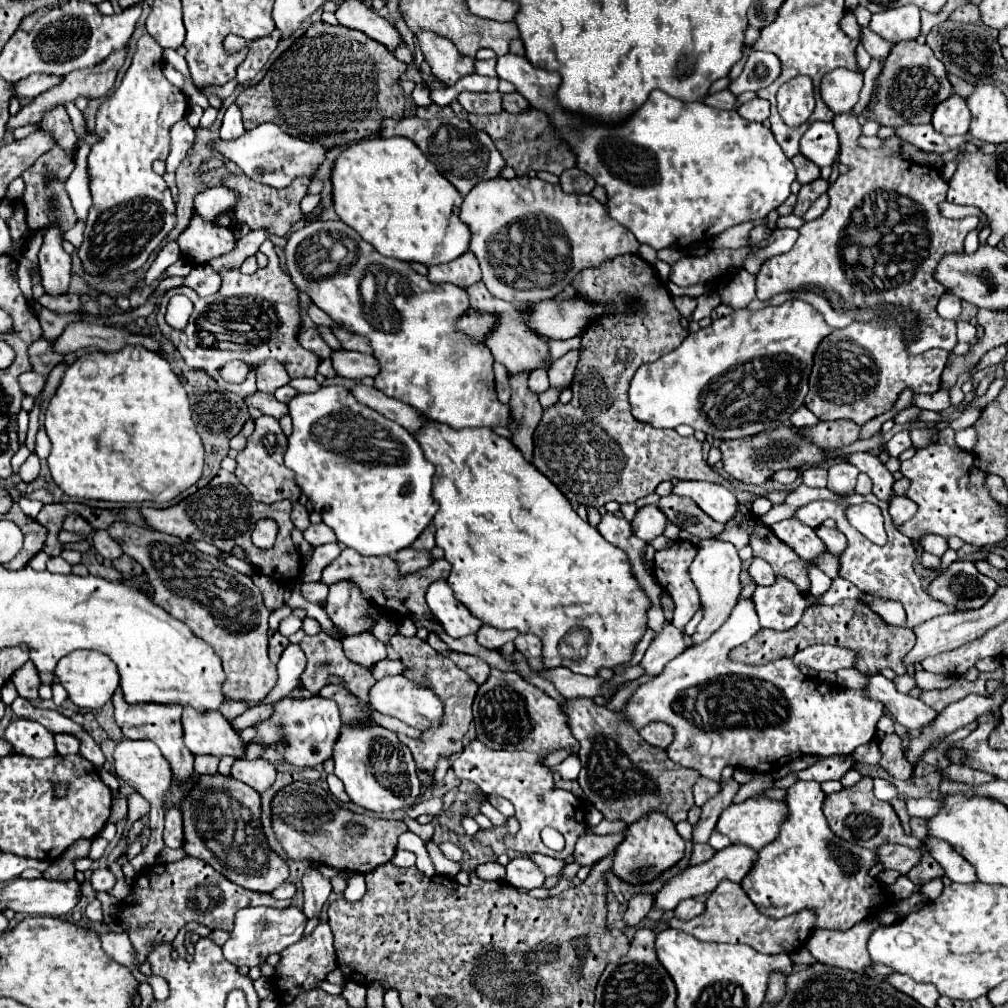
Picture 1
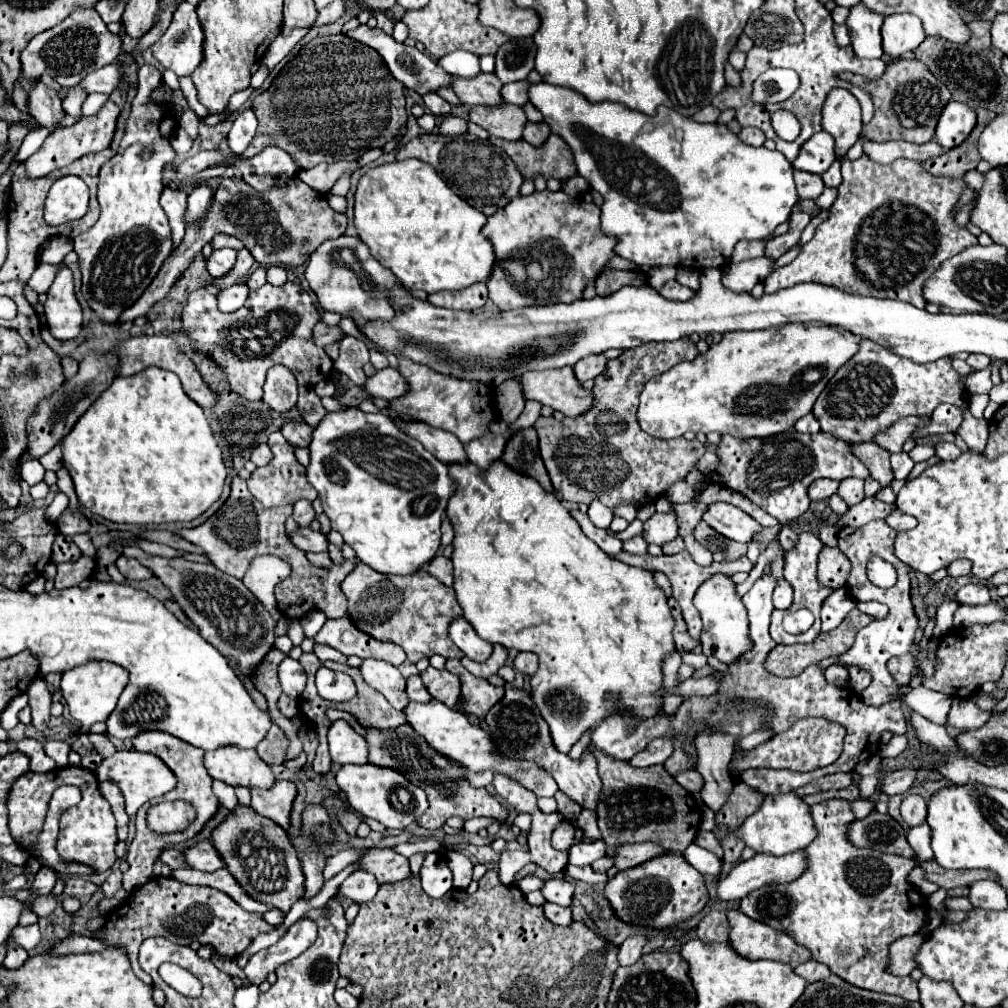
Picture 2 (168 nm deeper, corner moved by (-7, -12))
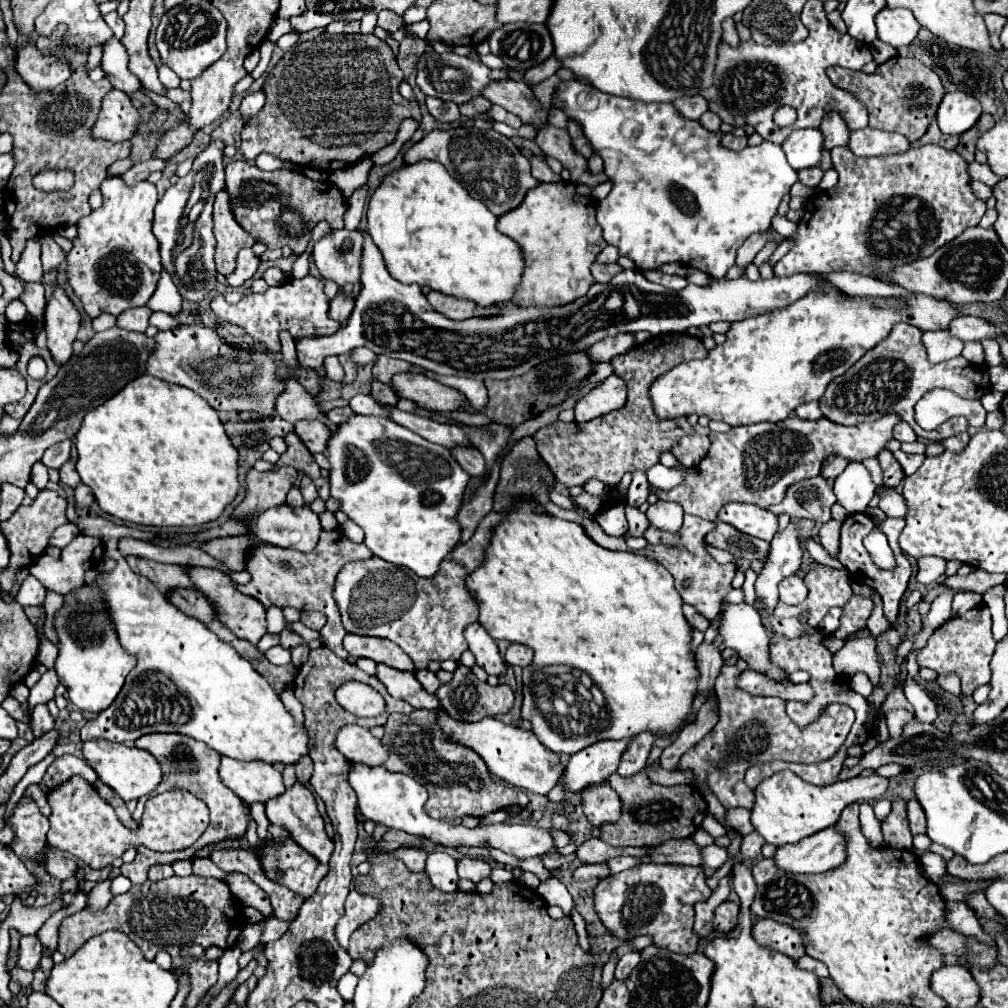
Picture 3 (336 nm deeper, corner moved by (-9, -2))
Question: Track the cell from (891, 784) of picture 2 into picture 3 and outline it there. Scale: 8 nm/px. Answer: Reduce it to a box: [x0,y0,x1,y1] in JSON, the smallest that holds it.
[752,770,888,846]

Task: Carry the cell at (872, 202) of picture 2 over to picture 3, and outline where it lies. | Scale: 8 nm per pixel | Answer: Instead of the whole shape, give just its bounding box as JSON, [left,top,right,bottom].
[774,144,986,276]

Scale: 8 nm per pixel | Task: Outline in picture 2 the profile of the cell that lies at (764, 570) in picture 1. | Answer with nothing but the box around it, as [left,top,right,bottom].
[772,578,792,608]

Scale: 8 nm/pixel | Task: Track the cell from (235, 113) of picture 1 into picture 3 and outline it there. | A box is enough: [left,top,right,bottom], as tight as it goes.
[240,90,266,122]

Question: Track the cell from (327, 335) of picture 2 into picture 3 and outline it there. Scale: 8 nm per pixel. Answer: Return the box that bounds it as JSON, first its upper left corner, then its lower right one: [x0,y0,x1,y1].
[330,290,354,324]

